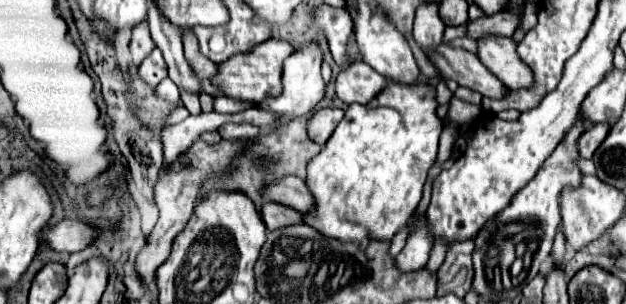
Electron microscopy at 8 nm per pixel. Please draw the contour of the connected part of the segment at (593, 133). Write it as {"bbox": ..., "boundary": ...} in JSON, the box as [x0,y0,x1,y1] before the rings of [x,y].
{"bbox":[578,123,610,159],"boundary":[[[598,123],[598,125],[592,125],[590,129],[586,129],[578,141],[580,157],[590,159],[594,155],[594,151],[600,147],[600,143],[604,141],[604,137],[608,135],[608,131],[610,131],[610,125],[606,125],[606,123]]]}

